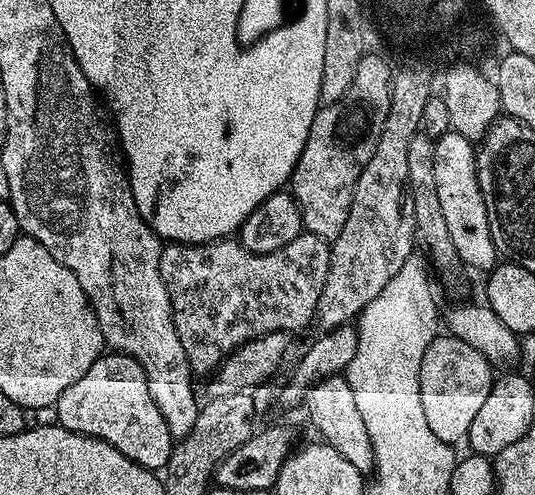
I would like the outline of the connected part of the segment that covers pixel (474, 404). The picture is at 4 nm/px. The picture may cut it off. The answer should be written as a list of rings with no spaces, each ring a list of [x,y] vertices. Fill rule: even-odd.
[[[447,333],[438,334],[426,348],[421,361],[421,403],[433,435],[450,445],[466,438],[478,410],[495,382],[495,369],[481,351]],[[494,374],[494,375],[493,375]]]

